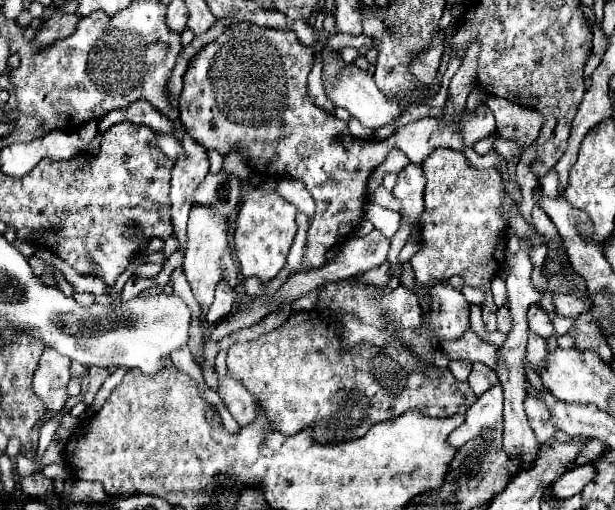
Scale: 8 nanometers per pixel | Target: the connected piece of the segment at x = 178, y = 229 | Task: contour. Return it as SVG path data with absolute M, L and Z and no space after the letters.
M182 136L182 146L186 146L186 158L174 164L172 170L172 190L170 190L170 214L172 214L172 236L178 240L178 250L186 250L186 222L192 206L192 194L208 174L206 150L192 140Z

